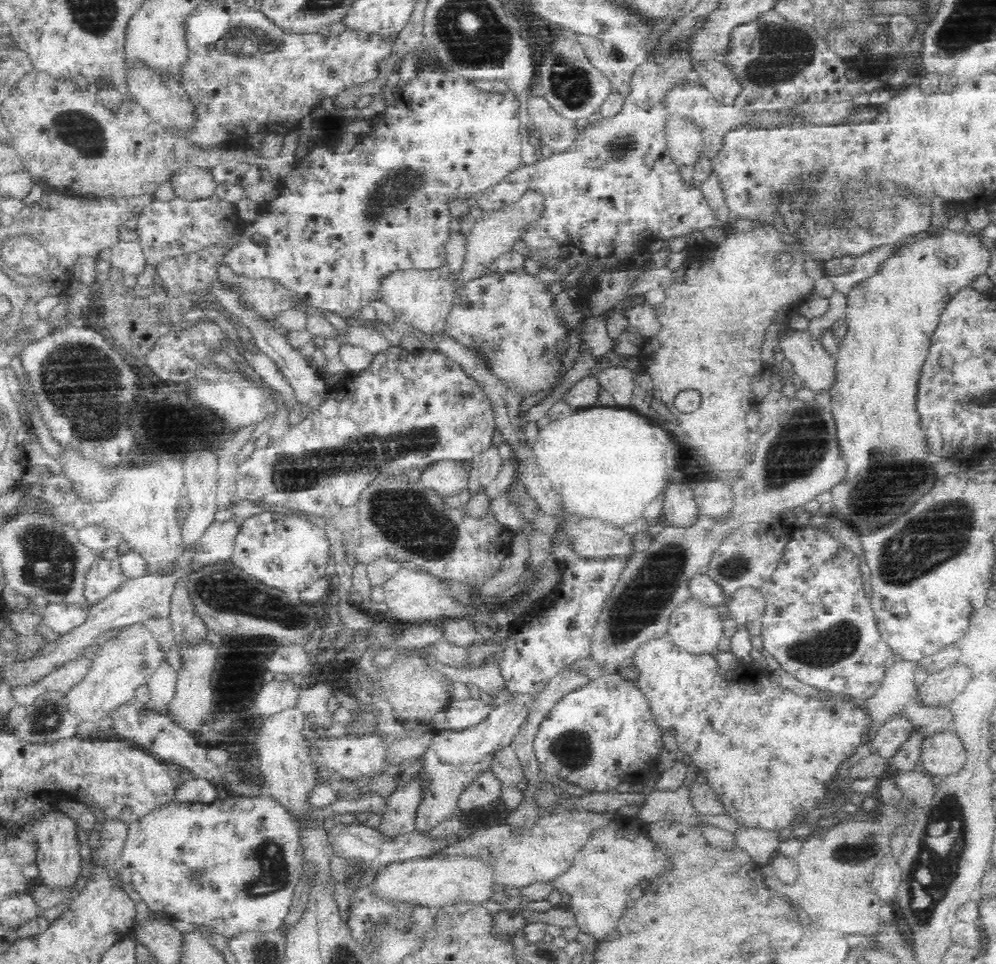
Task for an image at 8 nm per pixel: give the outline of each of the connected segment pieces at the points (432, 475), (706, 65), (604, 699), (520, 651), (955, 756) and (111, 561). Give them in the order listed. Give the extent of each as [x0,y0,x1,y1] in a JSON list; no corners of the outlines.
[[413,460,469,498],[694,61,742,105],[533,672,670,793],[499,534,628,695],[919,729,967,780],[85,553,129,605]]

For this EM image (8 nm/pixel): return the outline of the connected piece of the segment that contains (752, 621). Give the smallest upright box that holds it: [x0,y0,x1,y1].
[729,587,766,628]

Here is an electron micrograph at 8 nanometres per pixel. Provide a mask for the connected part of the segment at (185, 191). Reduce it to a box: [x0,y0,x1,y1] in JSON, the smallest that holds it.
[172,168,216,200]

